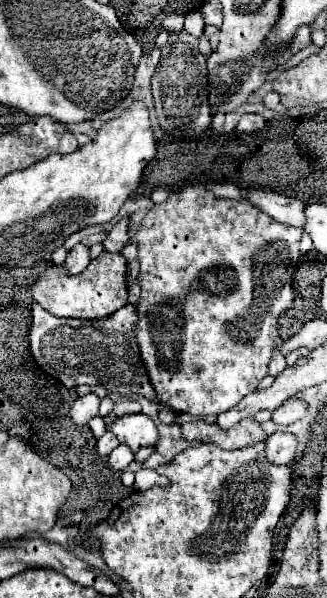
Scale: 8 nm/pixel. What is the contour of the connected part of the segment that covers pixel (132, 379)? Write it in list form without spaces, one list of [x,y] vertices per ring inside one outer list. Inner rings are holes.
[[[34,302],[30,352],[36,366],[52,378],[60,380],[60,384],[66,388],[78,388],[82,384],[102,384],[106,390],[118,396],[140,394],[148,400],[156,400],[156,392],[152,390],[148,374],[144,374],[144,364],[140,362],[140,350],[136,350],[136,336],[132,334],[134,324],[134,306],[124,306],[104,320],[72,320],[56,318],[38,302]]]

